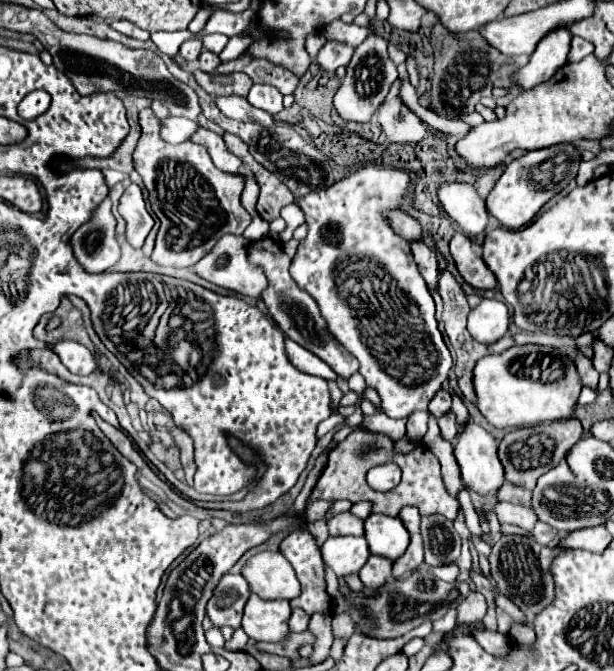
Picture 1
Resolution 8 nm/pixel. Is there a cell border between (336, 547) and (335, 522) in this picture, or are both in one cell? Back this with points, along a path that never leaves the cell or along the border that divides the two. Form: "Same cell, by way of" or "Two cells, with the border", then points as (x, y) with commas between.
Two cells, with the border (329, 537), (349, 535), (364, 537)

